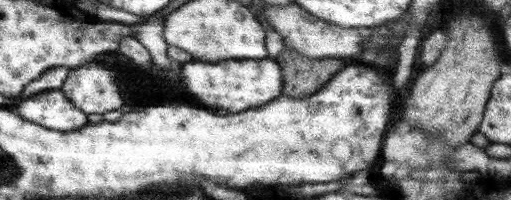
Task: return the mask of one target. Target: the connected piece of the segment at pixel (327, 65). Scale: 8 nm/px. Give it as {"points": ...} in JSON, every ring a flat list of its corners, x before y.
{"points":[[285,49,276,62,282,67,282,95,307,99,331,81,346,65,346,59,311,59,292,49]]}

